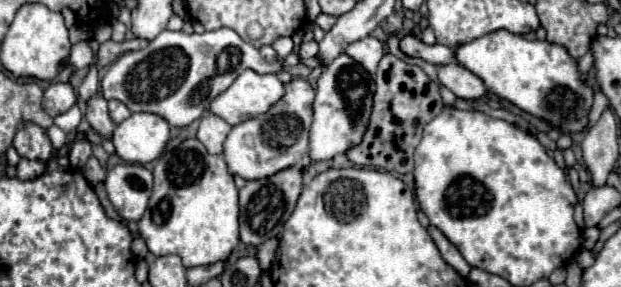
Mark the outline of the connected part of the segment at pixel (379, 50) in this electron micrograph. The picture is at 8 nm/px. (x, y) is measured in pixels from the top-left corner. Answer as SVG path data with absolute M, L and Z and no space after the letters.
M364 37L364 39L348 45L346 53L350 57L354 57L354 61L358 61L370 75L374 75L380 59L384 57L384 47L382 47L382 43L378 39Z

